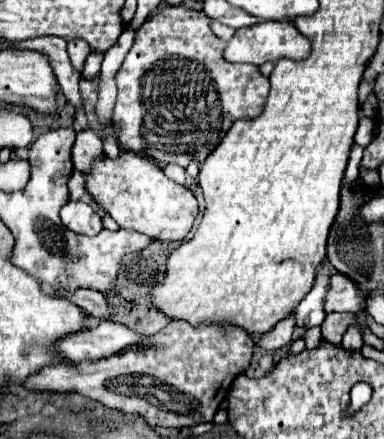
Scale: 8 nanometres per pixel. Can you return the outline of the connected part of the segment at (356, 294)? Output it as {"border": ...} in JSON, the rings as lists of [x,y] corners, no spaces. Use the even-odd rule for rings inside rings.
{"border":[[[336,274],[330,280],[330,292],[326,298],[326,312],[360,312],[364,310],[366,296],[360,292],[360,286],[344,274]]]}

